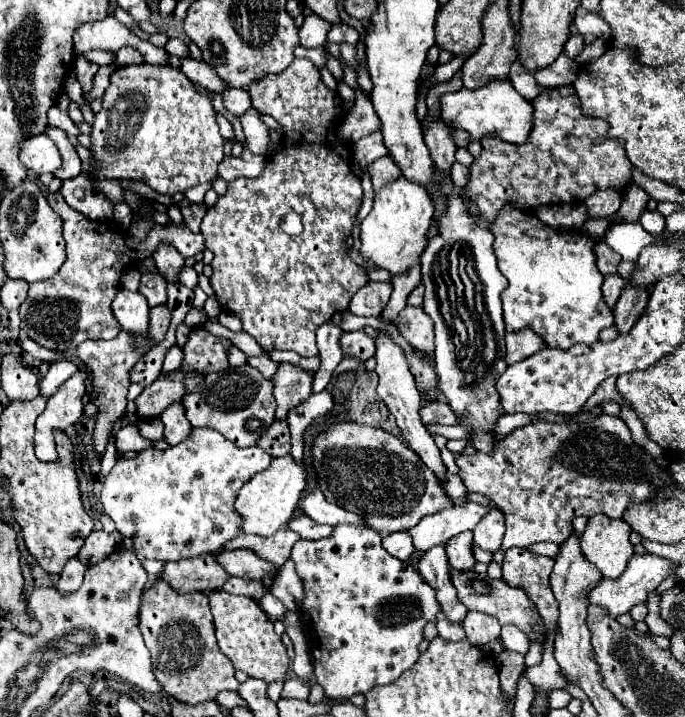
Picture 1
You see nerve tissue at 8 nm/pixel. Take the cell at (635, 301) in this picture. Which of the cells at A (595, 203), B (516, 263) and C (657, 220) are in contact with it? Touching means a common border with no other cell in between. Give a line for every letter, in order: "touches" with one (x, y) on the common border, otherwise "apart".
A: apart
B: touches (613, 316)
C: apart

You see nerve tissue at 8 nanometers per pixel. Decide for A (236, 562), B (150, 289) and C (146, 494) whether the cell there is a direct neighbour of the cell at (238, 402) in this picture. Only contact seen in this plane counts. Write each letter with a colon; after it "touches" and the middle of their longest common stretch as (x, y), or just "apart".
A: apart
B: apart
C: touches (224, 437)

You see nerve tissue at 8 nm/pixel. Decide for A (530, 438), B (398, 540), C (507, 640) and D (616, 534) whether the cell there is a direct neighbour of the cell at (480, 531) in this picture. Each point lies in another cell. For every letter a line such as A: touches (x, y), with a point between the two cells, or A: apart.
A: touches (504, 527)
B: apart
C: apart
D: apart

